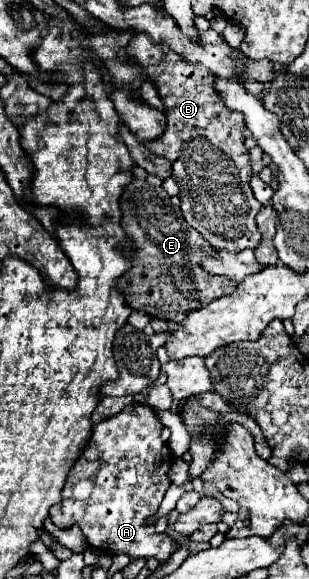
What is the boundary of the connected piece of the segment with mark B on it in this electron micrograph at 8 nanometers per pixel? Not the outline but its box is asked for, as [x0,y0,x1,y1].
[127,33,261,249]

